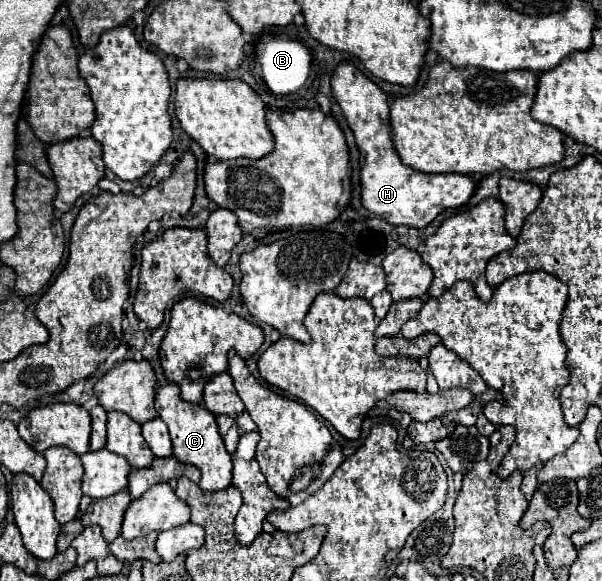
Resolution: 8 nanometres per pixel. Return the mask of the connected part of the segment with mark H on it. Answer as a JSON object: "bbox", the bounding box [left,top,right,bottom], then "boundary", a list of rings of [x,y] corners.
{"bbox":[331,62,477,228],"boundary":[[[341,62],[331,76],[333,98],[341,106],[361,152],[361,200],[363,206],[387,220],[411,228],[429,226],[447,208],[459,208],[475,194],[477,184],[465,174],[425,174],[405,166],[393,146],[387,96],[355,64]]]}

